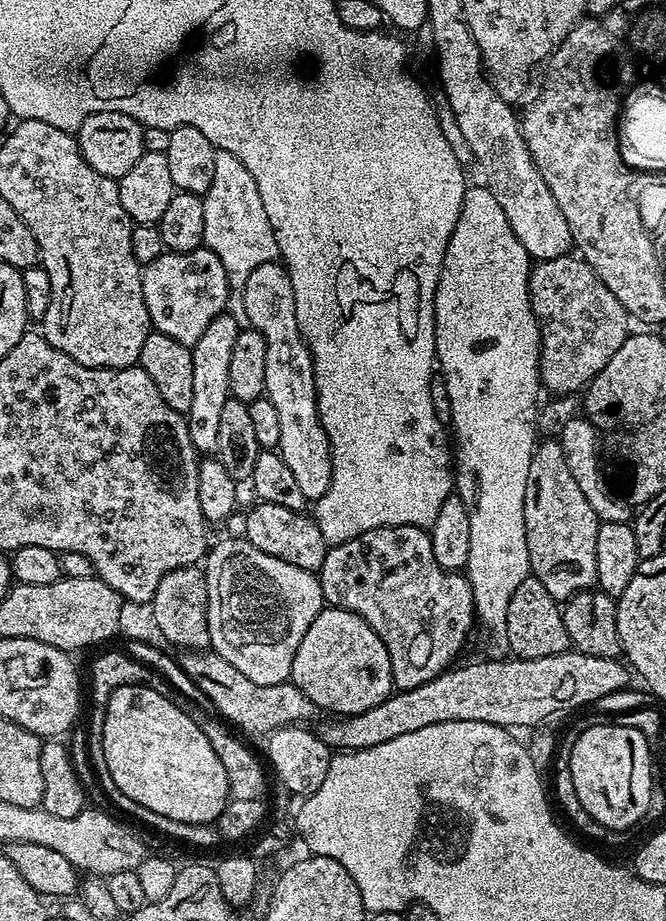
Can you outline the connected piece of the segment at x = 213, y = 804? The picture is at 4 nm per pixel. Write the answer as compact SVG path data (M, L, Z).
M147 683L123 685L109 691L108 709L105 712L105 758L109 776L123 794L147 806L156 814L166 814L174 822L209 824L222 814L230 799L227 772L215 754L205 734L187 713L174 706L169 698L164 698Z

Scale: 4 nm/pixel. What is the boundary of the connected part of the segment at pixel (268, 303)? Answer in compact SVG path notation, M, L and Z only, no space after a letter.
M262 262L246 278L242 293L244 316L249 325L266 338L266 386L264 396L278 410L280 426L280 457L290 466L302 494L310 502L322 498L332 477L332 451L326 430L320 424L316 405L314 366L308 344L298 326L294 306L294 286L283 263Z

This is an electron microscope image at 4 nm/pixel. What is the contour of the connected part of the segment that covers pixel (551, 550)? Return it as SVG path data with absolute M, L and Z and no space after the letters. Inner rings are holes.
M544 438L537 443L532 453L530 474L526 478L526 498L524 499L524 521L526 522L526 550L528 551L528 567L531 575L536 576L546 590L558 602L567 602L574 596L587 592L596 582L596 547L598 530L601 521L594 514L594 506L586 502L586 494L582 494L578 482L574 482L574 474L570 474L570 466L566 466L566 454L562 450L559 439Z

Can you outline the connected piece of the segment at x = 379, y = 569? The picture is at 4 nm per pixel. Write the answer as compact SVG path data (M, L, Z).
M413 524L357 532L354 538L333 543L318 575L322 594L329 605L356 613L370 625L374 634L378 634L388 651L392 683L402 692L422 686L452 668L457 663L456 655L463 650L472 632L472 623L478 620L467 575L438 566L431 535Z

